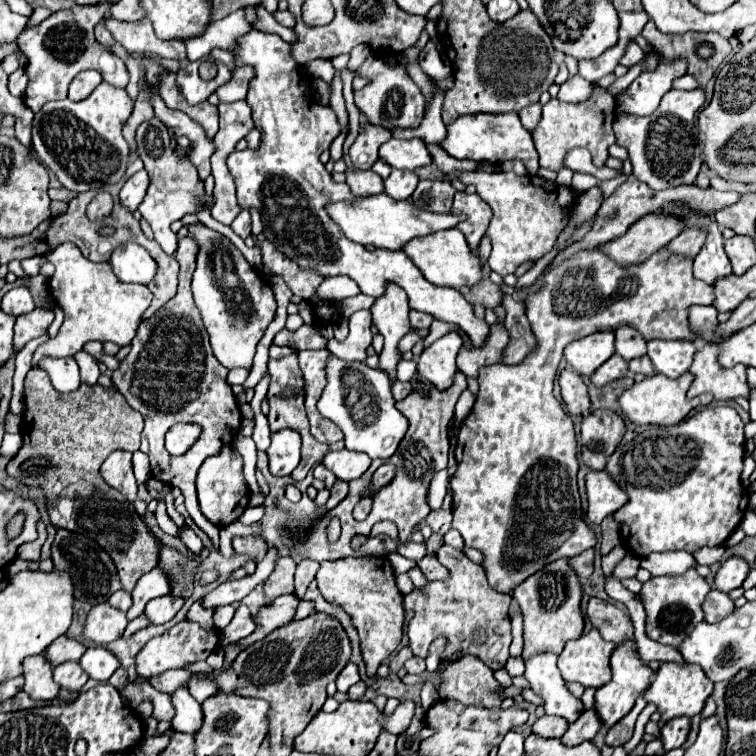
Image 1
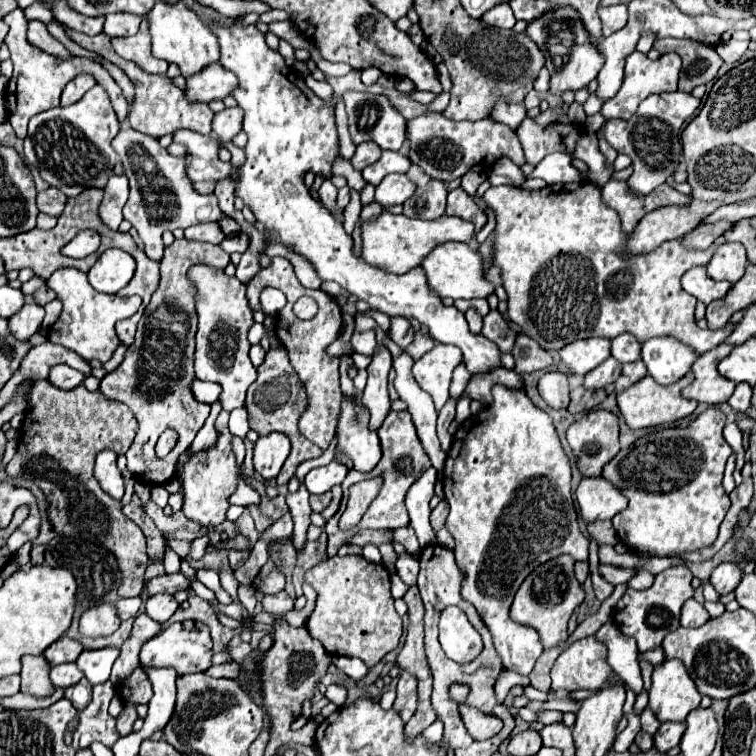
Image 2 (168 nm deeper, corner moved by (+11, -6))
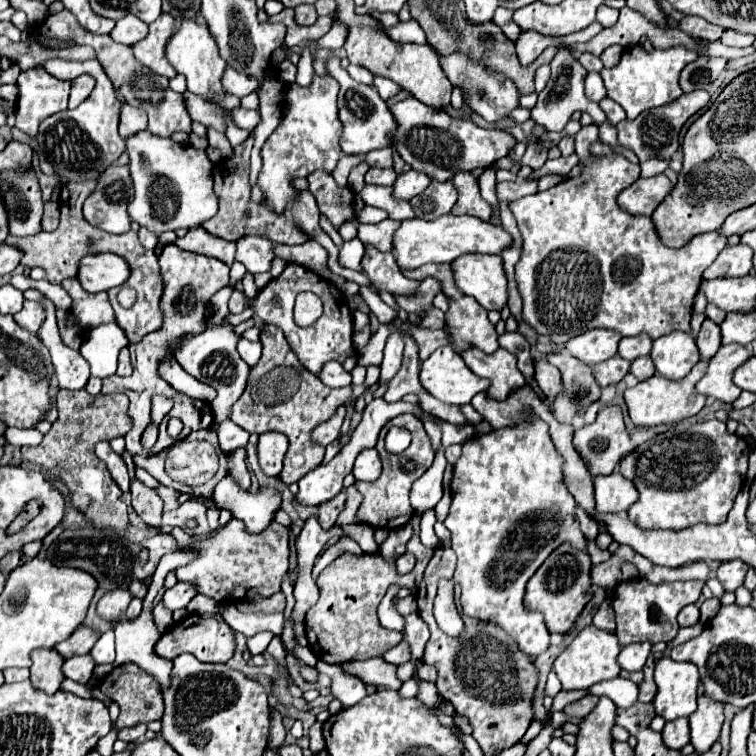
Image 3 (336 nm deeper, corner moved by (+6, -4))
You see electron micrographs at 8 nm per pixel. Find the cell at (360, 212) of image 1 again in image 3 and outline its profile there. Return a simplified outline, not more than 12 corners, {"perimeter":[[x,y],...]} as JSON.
{"perimeter":[[474,216],[404,220],[392,252],[402,270],[500,254],[512,238]]}

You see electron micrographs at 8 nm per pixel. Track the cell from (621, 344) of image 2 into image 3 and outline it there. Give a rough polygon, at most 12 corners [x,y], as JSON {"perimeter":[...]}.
{"perimeter":[[646,334],[622,338],[618,354],[632,362],[646,356],[652,338]]}

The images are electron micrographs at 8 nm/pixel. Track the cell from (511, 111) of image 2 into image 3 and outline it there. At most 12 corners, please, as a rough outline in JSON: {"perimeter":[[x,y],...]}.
{"perimeter":[[464,54],[440,56],[440,66],[486,122],[518,108],[512,80]]}

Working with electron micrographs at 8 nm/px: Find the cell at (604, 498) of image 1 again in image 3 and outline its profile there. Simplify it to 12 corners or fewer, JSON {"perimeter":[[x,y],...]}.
{"perimeter":[[620,472],[594,478],[596,512],[624,512],[638,492]]}

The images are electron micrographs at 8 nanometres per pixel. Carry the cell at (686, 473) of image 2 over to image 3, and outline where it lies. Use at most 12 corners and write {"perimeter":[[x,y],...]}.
{"perimeter":[[718,418],[618,464],[646,530],[724,524],[748,442]]}

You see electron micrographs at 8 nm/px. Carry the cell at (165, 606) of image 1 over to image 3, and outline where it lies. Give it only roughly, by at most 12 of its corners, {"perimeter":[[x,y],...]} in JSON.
{"perimeter":[[178,582],[164,590],[162,604],[174,612],[194,598],[192,584]]}

